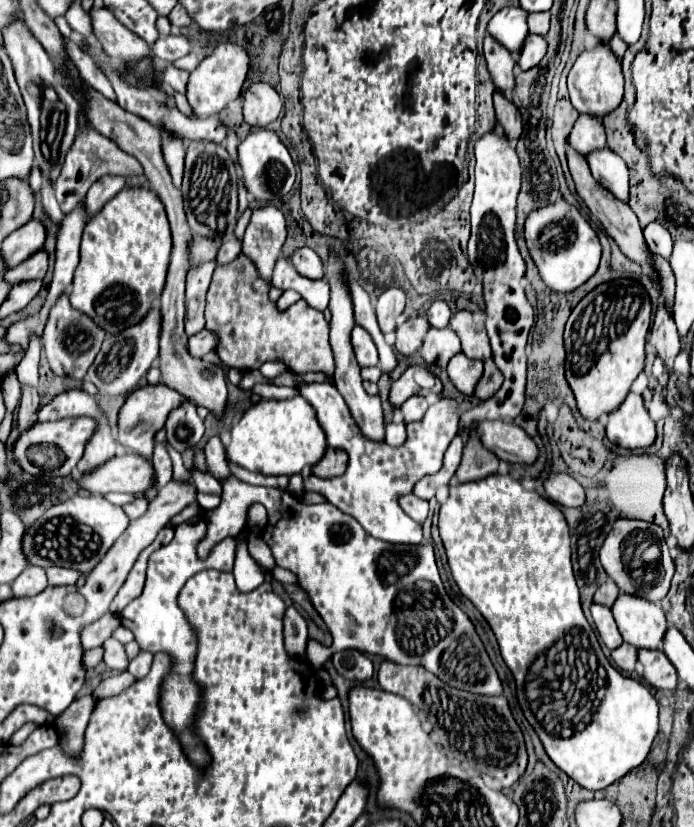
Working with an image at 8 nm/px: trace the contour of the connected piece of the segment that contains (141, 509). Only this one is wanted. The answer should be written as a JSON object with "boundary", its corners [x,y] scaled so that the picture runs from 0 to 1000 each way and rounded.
{"boundary":[[[207,600],[197,601],[193,607],[182,609],[177,612],[177,617],[187,629],[205,624],[213,615],[215,607],[207,602]]]}

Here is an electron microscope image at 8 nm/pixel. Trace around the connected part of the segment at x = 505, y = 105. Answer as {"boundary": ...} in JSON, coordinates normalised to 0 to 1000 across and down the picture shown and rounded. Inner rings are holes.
{"boundary":[[[712,111],[712,131],[715,131],[715,145],[720,145],[726,160],[732,160],[735,169],[746,169],[752,162],[752,145],[744,126],[726,116],[726,111]]]}

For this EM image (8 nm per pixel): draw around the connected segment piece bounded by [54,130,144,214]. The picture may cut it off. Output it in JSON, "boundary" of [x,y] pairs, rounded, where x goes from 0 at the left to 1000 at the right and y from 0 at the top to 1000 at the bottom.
{"boundary":[[[115,157],[110,162],[110,169],[107,169],[107,177],[101,179],[95,193],[92,193],[92,203],[89,203],[89,210],[86,210],[86,218],[81,220],[78,230],[81,230],[81,239],[84,239],[84,247],[89,252],[92,259],[101,259],[110,247],[124,237],[127,227],[150,210],[173,210],[173,213],[202,213],[207,206],[205,206],[205,198],[176,184],[173,179],[167,179],[167,174],[161,174],[161,169],[150,167],[144,160],[138,157]]]}

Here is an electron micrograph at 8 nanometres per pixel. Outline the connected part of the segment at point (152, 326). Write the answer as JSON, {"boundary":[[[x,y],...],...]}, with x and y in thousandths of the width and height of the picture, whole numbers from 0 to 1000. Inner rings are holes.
{"boundary":[[[219,372],[202,392],[193,392],[182,397],[179,401],[159,404],[156,411],[150,411],[147,423],[141,426],[133,445],[127,447],[127,457],[141,467],[144,474],[153,474],[159,479],[170,476],[187,476],[202,457],[216,447],[219,438],[228,430],[228,411],[231,411],[231,394],[233,394],[233,380],[231,372]]]}

